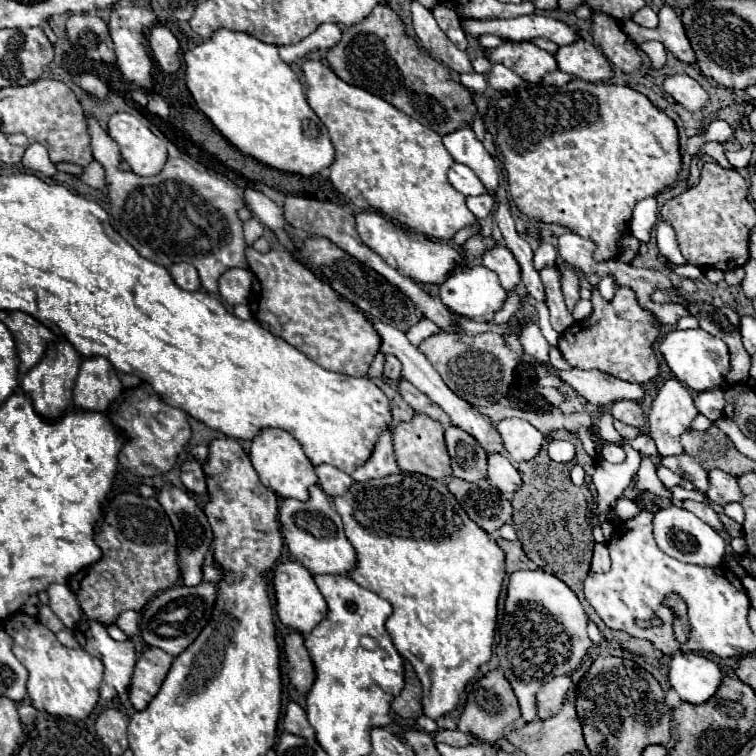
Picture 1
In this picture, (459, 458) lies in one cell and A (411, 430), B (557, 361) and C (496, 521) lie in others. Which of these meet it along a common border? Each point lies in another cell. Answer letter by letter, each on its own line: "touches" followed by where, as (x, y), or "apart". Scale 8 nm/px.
A: touches (447, 451)
B: apart
C: touches (468, 481)

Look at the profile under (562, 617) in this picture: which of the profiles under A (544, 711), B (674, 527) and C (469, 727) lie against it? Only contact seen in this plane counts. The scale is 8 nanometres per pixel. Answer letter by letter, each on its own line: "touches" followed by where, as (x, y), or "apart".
A: touches (542, 687)
B: apart
C: touches (513, 691)

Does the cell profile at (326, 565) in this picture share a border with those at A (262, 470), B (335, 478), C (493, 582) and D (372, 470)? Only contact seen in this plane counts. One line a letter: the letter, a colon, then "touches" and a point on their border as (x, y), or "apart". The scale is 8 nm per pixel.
A: touches (300, 499)
B: touches (323, 490)
C: touches (345, 534)
D: apart

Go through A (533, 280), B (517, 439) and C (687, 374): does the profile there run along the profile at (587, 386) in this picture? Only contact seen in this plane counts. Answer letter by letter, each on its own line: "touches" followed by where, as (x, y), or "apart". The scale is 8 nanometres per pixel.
A: apart
B: apart
C: apart

